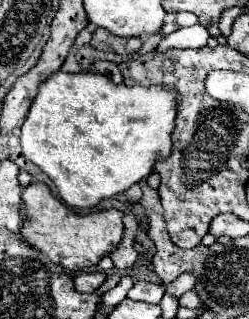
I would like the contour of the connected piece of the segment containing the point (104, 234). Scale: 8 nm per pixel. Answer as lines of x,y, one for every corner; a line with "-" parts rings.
31,183
23,189
21,215
23,215
23,227
21,227
23,239
33,249
43,253
47,259
69,271
83,271
95,267
103,257
107,257
119,245
123,237
121,211
105,209
105,211
79,213
67,209
67,205
63,205
45,183

